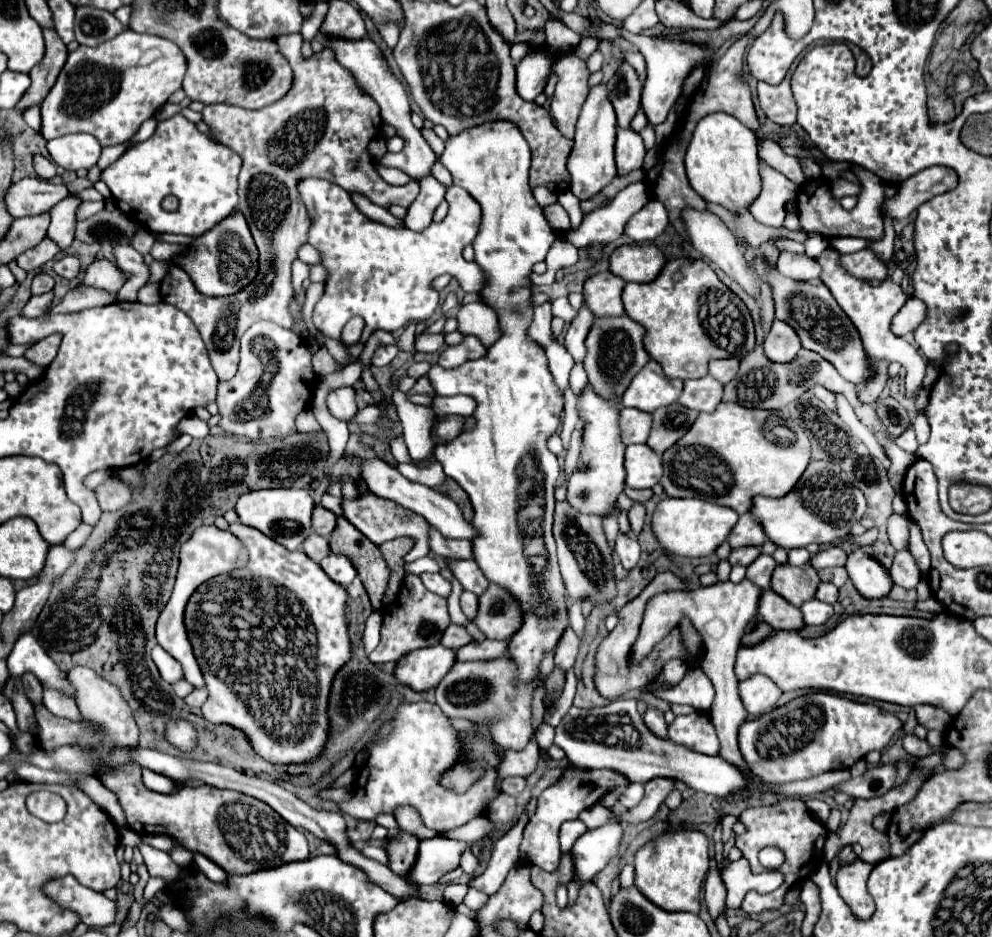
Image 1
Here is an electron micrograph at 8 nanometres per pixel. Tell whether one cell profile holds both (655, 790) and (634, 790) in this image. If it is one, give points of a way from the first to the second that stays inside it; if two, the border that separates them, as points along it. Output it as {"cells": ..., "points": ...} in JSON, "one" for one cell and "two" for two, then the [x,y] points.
{"cells":"two","points":[[625,811],[631,808],[635,808],[635,806],[638,806],[643,801],[645,795],[644,785]]}

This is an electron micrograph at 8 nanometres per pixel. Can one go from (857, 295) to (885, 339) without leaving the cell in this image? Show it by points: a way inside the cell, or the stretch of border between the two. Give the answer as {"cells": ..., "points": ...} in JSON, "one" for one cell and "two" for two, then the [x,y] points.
{"cells":"one","points":[[872,322]]}

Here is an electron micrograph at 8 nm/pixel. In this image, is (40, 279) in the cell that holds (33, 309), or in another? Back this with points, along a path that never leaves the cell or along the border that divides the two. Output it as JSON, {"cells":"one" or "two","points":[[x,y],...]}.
{"cells":"two","points":[[33,295],[44,294],[45,292],[48,292],[49,290],[53,289]]}

